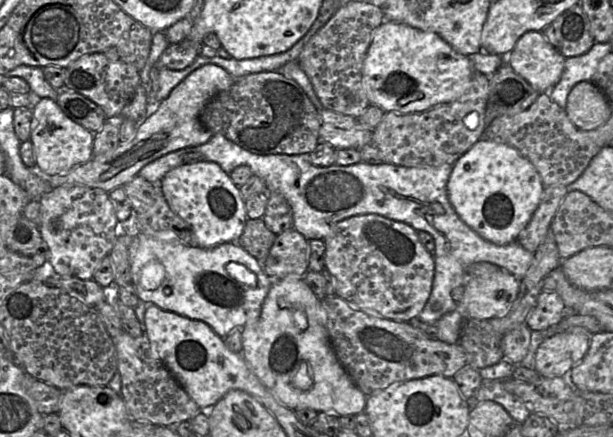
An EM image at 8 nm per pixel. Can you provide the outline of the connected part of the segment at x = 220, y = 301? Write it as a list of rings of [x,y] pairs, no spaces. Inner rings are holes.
[[[139,233],[130,246],[130,260],[131,282],[141,301],[152,303],[190,319],[204,321],[222,338],[226,337],[232,329],[241,329],[257,321],[273,283],[273,279],[264,272],[261,262],[237,242],[203,248],[181,242],[166,242]]]

